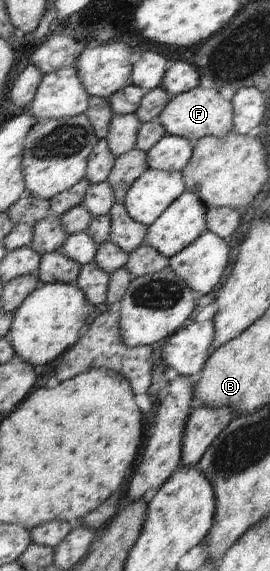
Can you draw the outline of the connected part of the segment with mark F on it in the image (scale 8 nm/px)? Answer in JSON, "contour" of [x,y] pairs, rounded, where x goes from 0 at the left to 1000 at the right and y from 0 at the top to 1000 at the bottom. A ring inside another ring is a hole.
{"contour":[[[733,151],[681,165],[641,168],[581,207],[615,235],[722,249],[770,236],[807,242],[837,238],[863,228],[867,198],[856,177],[830,175],[807,154],[774,158]]]}

